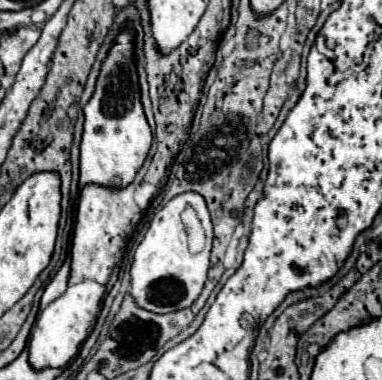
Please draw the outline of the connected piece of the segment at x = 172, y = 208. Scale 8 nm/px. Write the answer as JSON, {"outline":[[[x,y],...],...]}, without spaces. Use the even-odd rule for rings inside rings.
{"outline":[[[191,191],[185,195],[177,195],[161,211],[157,211],[155,217],[151,219],[151,225],[143,241],[139,243],[135,251],[133,265],[131,265],[131,297],[135,299],[137,307],[151,311],[151,313],[159,313],[159,315],[191,307],[201,295],[203,285],[207,281],[207,271],[211,265],[209,261],[211,239],[213,239],[211,219],[209,219],[209,211],[201,195],[191,193]],[[189,205],[195,209],[201,225],[205,227],[207,243],[205,243],[203,253],[191,253],[187,245],[187,233],[181,223],[181,213]]]}

